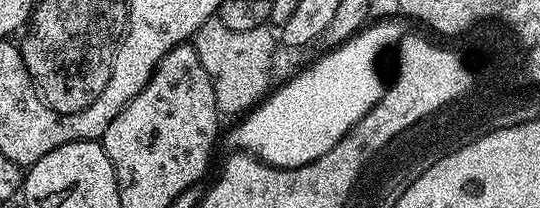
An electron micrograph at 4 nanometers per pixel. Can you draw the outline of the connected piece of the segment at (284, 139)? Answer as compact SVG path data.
M401 18L380 19L364 26L347 43L341 43L338 47L327 50L323 59L316 60L307 71L300 72L291 83L284 84L274 96L271 94L263 98L242 119L247 118L242 123L246 131L234 127L227 135L225 132L224 139L239 152L256 155L262 162L271 163L274 167L299 167L316 161L324 153L328 153L332 145L339 143L358 124L360 117L368 113L368 109L378 104L384 90L382 62L385 61L386 54L389 51L391 54L402 42L402 37L407 31L407 24Z

